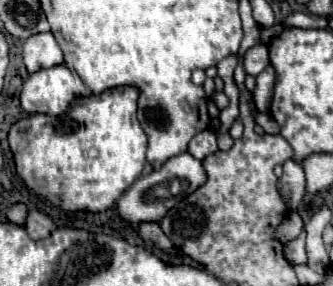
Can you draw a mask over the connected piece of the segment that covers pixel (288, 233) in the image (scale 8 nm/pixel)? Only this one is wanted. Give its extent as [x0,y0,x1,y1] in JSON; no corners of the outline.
[276,211,304,243]

